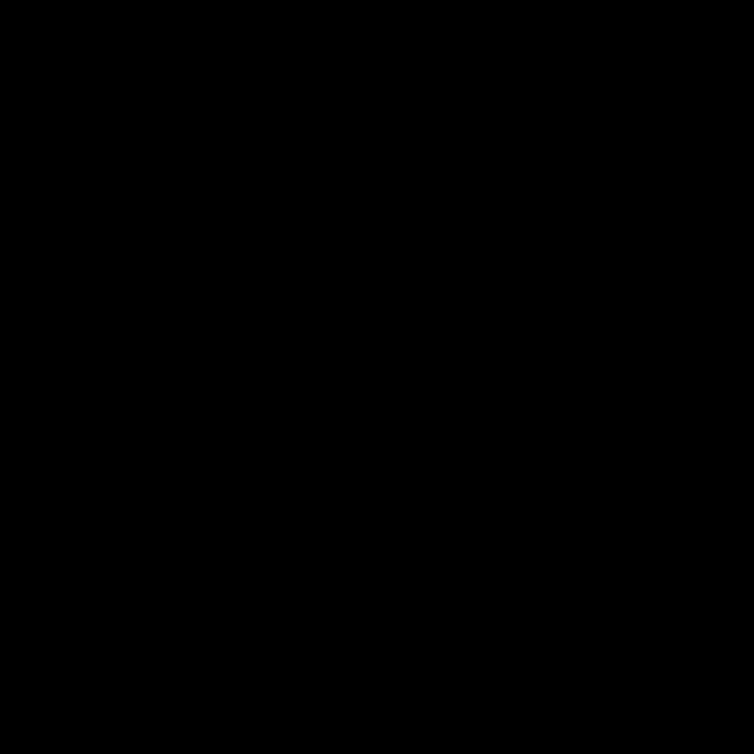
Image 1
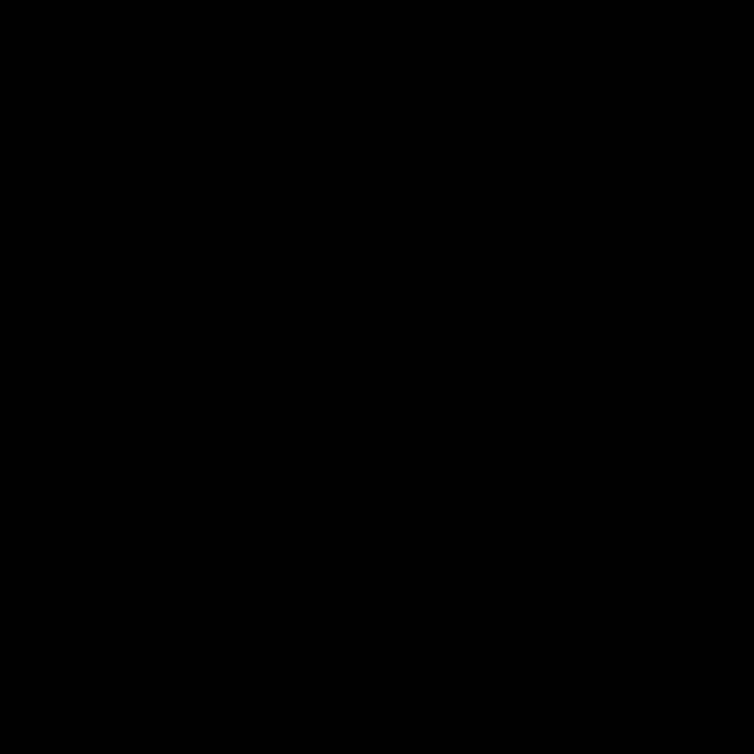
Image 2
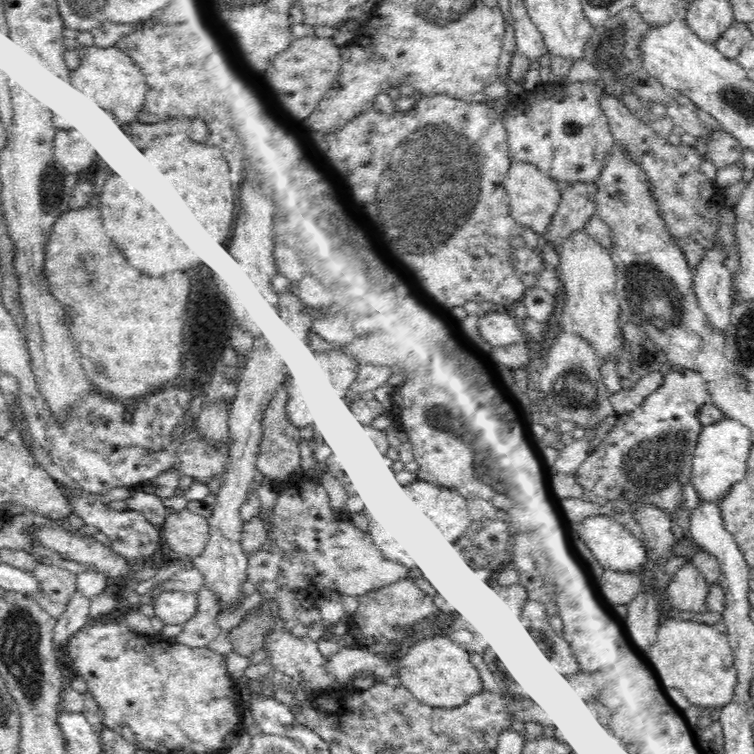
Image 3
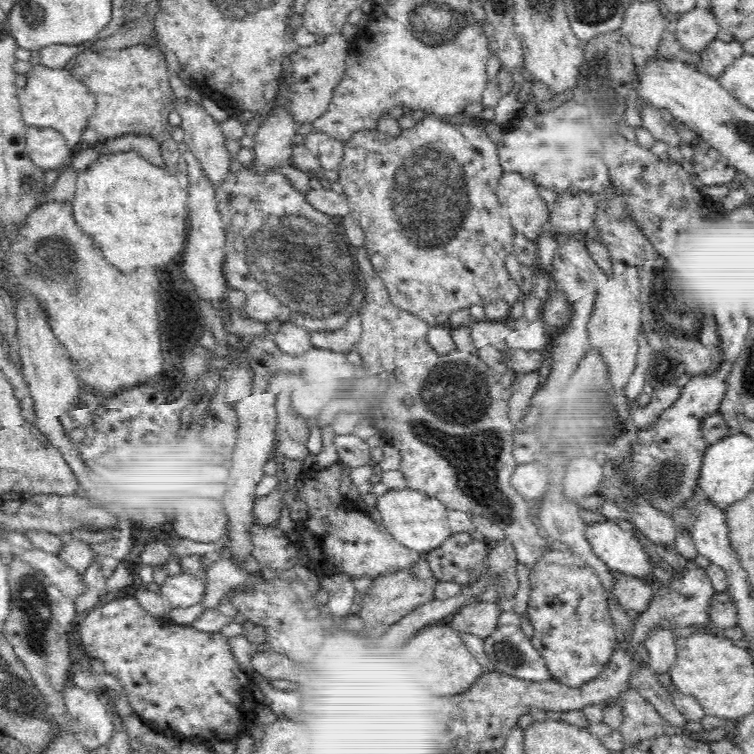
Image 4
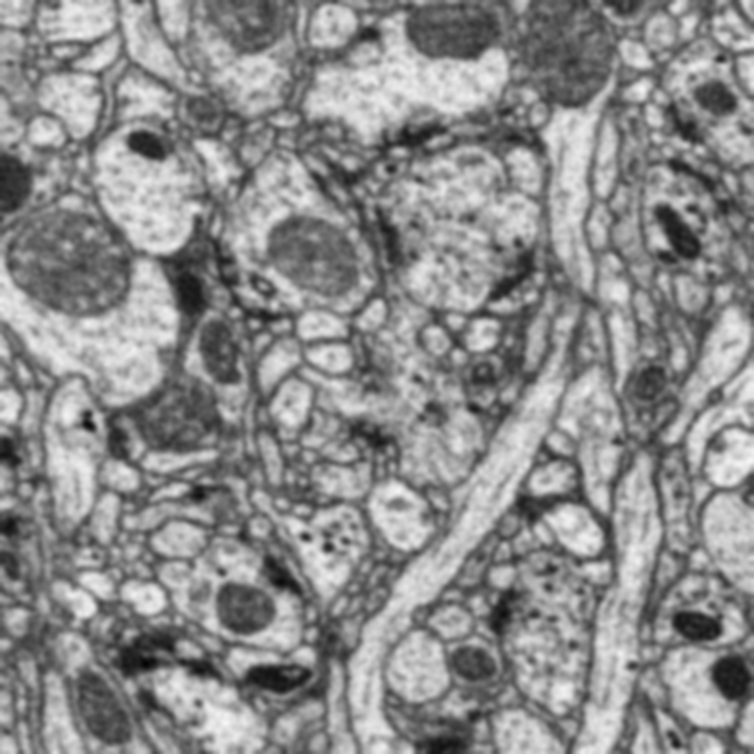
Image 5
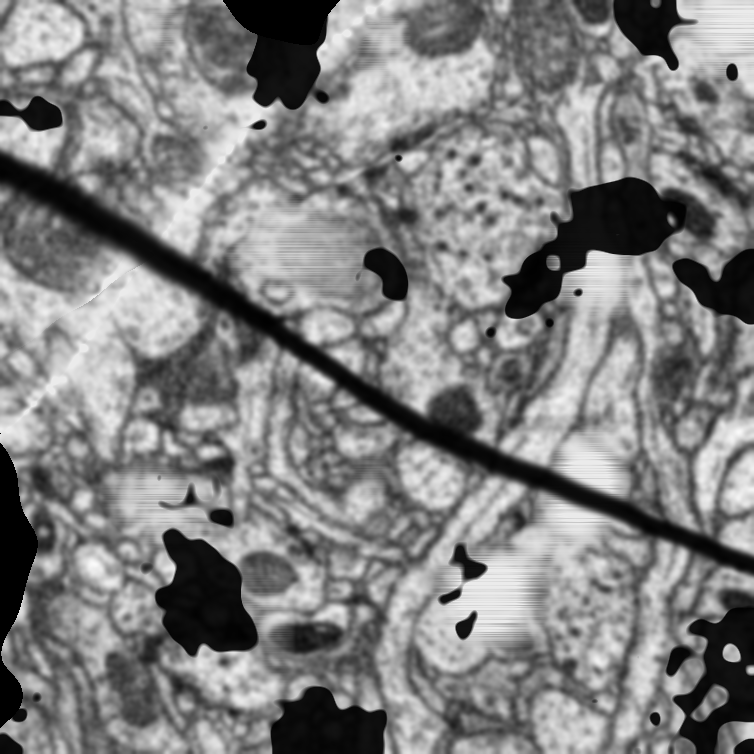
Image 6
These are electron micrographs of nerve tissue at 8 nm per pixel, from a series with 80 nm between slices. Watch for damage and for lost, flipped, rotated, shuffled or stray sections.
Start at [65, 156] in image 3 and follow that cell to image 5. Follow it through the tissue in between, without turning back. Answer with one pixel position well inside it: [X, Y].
[46, 132]

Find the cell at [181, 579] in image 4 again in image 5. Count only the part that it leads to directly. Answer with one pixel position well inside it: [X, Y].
[145, 598]

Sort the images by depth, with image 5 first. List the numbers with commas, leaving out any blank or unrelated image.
5, 6, 4, 3

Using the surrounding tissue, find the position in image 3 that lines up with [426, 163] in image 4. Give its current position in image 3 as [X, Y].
[430, 152]

